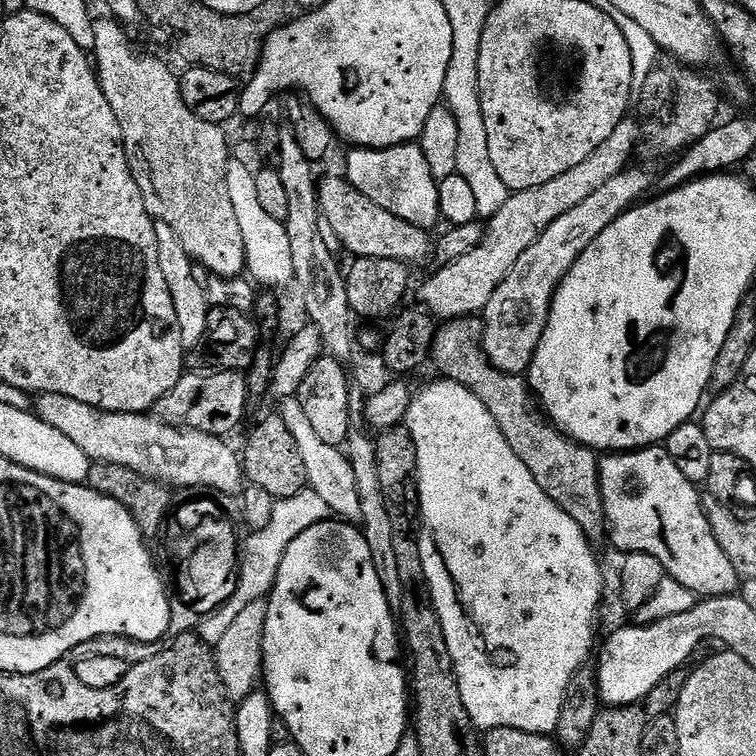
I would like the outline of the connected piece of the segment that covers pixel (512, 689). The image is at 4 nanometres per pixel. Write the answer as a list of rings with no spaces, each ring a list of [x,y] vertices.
[[[443,378],[437,379],[437,381],[437,384],[428,384],[420,393],[417,391],[413,395],[408,407],[406,426],[410,430],[418,450],[420,515],[422,517],[418,525],[418,535],[420,538],[422,566],[426,566],[426,582],[430,586],[430,594],[434,598],[434,606],[438,610],[438,618],[442,622],[442,634],[446,634],[446,646],[450,646],[450,658],[454,662],[454,670],[458,678],[458,690],[462,690],[462,703],[466,705],[466,714],[470,714],[472,723],[476,725],[477,729],[513,728],[523,732],[533,732],[539,736],[547,736],[555,733],[558,726],[558,718],[562,714],[564,700],[568,696],[568,687],[572,685],[573,678],[576,677],[577,672],[581,668],[589,663],[588,655],[592,652],[592,627],[596,624],[596,611],[600,608],[600,595],[604,592],[604,576],[600,573],[600,564],[596,561],[595,554],[592,553],[592,548],[594,548],[593,541],[588,540],[586,534],[582,534],[578,522],[574,522],[574,518],[570,518],[570,514],[566,514],[566,510],[562,510],[562,506],[558,506],[558,502],[554,502],[550,498],[550,494],[546,494],[546,490],[542,490],[542,486],[538,486],[538,482],[534,482],[534,474],[530,474],[530,470],[526,470],[526,465],[518,459],[518,454],[514,454],[514,450],[510,450],[510,442],[506,442],[506,438],[502,438],[502,430],[498,430],[498,422],[494,422],[494,418],[490,418],[490,410],[486,410],[486,406],[482,406],[482,402],[478,402],[478,398],[474,398],[474,394],[470,394],[470,390],[466,390],[466,386]]]

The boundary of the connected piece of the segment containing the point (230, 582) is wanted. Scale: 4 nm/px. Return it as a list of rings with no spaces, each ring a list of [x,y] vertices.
[[[192,500],[178,508],[171,513],[166,528],[168,544],[172,547],[172,564],[176,567],[176,588],[180,591],[179,599],[194,602],[191,605],[194,613],[205,618],[223,607],[235,594],[238,573],[236,532],[224,517],[223,510],[212,500]]]

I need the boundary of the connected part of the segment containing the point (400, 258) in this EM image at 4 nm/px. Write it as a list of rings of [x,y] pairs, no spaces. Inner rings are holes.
[[[338,175],[324,177],[317,185],[321,219],[330,224],[341,247],[348,250],[350,255],[362,257],[390,258],[394,262],[402,262],[412,266],[419,260],[429,259],[434,248],[434,240],[425,229],[414,226],[402,218],[391,214],[382,206],[375,205],[361,191],[354,189],[347,177]]]

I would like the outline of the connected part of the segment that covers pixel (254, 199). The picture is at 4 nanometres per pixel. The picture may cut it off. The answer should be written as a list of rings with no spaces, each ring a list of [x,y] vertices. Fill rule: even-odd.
[[[236,158],[229,159],[228,169],[226,170],[226,191],[230,193],[230,203],[234,205],[234,214],[238,217],[238,227],[242,229],[242,238],[246,246],[246,265],[247,271],[252,272],[252,276],[260,284],[265,284],[265,289],[276,290],[272,288],[284,288],[289,283],[293,283],[292,259],[290,258],[290,238],[286,238],[283,220],[270,218],[266,210],[262,210],[261,204],[258,203],[258,194],[256,193],[256,172],[248,169],[242,161]]]

